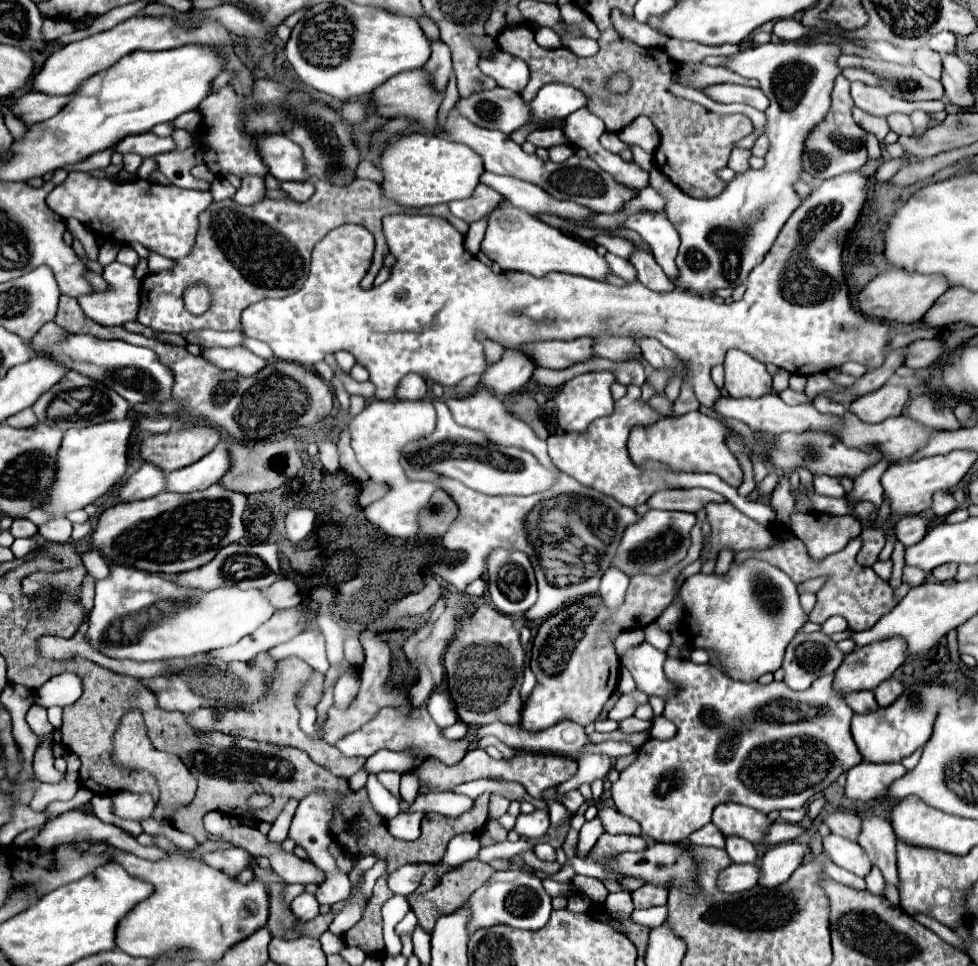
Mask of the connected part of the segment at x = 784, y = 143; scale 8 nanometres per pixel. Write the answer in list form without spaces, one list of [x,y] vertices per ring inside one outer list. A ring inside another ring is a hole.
[[[794,41],[744,47],[726,57],[722,67],[760,81],[760,89],[770,99],[770,107],[766,111],[766,137],[770,139],[770,151],[766,153],[766,165],[760,171],[750,169],[736,175],[728,187],[712,199],[688,197],[658,169],[650,171],[650,185],[668,199],[664,211],[676,225],[682,239],[676,257],[678,277],[670,279],[676,289],[696,293],[700,297],[712,295],[716,289],[744,283],[748,273],[762,263],[780,229],[800,205],[794,183],[802,171],[804,139],[828,113],[830,91],[836,75],[840,75],[840,69],[836,67],[838,57],[840,47],[834,43]]]

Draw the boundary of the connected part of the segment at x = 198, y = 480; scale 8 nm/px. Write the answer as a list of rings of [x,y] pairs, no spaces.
[[[220,441],[200,461],[188,465],[188,467],[172,471],[168,475],[168,487],[164,491],[192,493],[192,491],[204,491],[210,485],[214,485],[230,467],[226,447],[228,447],[228,441]]]

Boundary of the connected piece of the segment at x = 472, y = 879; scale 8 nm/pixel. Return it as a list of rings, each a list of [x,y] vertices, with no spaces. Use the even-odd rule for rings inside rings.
[[[472,859],[472,861],[466,861],[462,867],[450,871],[448,875],[444,875],[434,889],[430,889],[430,891],[426,891],[426,893],[412,893],[412,895],[408,895],[406,899],[408,899],[410,909],[412,909],[414,915],[418,917],[418,925],[420,925],[426,933],[430,933],[430,931],[434,929],[434,925],[436,925],[436,919],[440,917],[440,911],[438,911],[438,909],[444,911],[442,915],[454,913],[454,911],[460,909],[460,907],[468,901],[468,897],[470,897],[480,885],[484,885],[494,873],[496,873],[496,869],[494,869],[492,865]],[[452,901],[456,901],[456,903],[452,903]]]

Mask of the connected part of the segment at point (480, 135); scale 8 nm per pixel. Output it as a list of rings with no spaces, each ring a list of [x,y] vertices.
[[[450,111],[448,113],[448,119],[446,119],[444,129],[446,129],[446,137],[450,141],[464,143],[470,149],[474,149],[482,157],[484,167],[490,173],[510,175],[510,177],[516,177],[516,179],[522,179],[522,181],[528,181],[528,183],[536,183],[538,187],[542,187],[544,191],[548,191],[552,197],[580,203],[580,205],[584,205],[584,207],[588,207],[588,209],[592,209],[596,213],[602,213],[602,215],[622,213],[624,207],[626,207],[626,203],[630,203],[638,195],[638,189],[624,187],[622,183],[616,183],[612,179],[612,175],[608,175],[604,169],[600,169],[590,157],[582,159],[578,155],[572,155],[564,163],[544,161],[538,155],[524,153],[522,147],[518,143],[514,143],[502,131],[492,131],[492,129],[476,127],[474,123],[470,123],[468,119],[464,119],[456,111]]]

